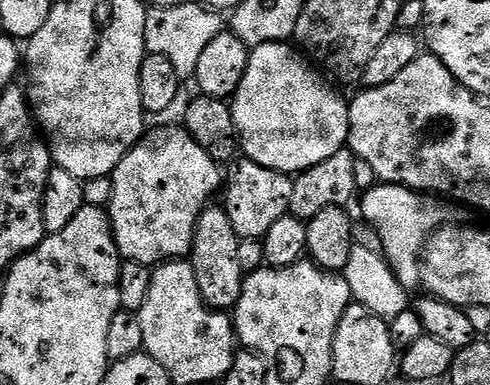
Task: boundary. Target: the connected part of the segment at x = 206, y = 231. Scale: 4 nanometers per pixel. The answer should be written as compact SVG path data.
M210 204L201 212L191 250L191 264L195 271L195 283L199 283L199 291L211 309L232 311L239 303L247 276L239 267L241 242L241 238L235 235L235 227L231 227L231 219L227 219L227 211L220 204Z

